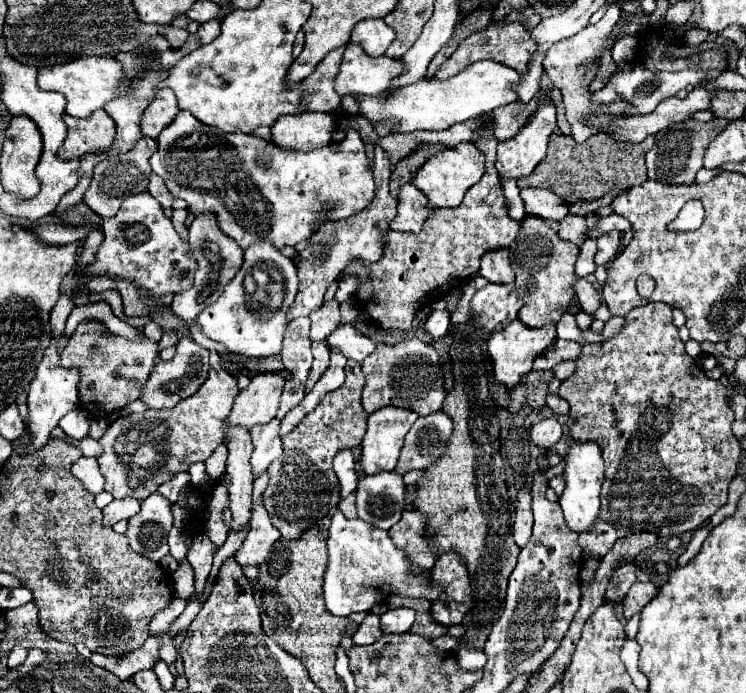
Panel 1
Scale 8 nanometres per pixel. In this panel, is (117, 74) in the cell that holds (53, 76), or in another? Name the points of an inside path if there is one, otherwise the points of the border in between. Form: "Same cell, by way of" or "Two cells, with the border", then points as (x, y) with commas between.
Same cell, by way of (61, 72)

